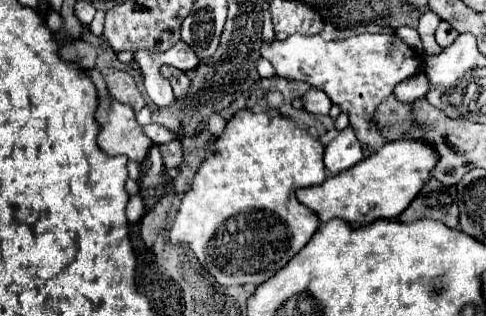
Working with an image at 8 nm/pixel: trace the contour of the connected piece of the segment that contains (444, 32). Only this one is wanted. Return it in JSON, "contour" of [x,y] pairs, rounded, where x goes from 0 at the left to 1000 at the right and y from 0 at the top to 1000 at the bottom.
{"contour":[[[907,70],[895,114],[899,114],[899,139],[903,139],[907,152],[920,152],[920,146],[928,146],[928,127],[936,127],[936,120],[944,114],[944,101],[932,95],[920,70]]]}

